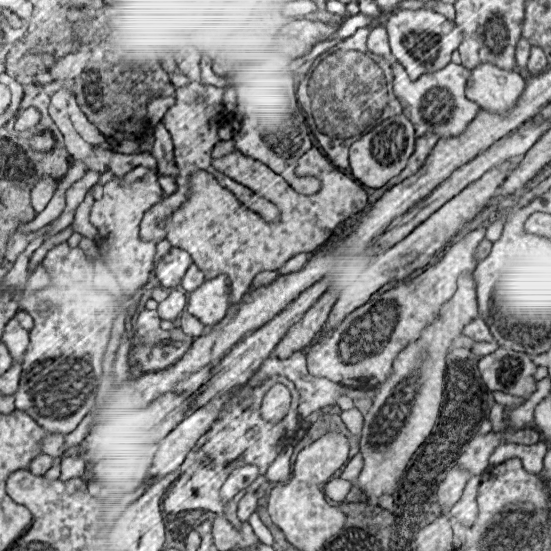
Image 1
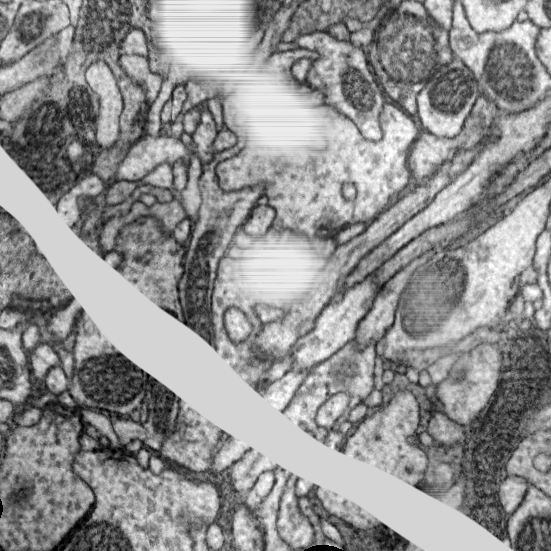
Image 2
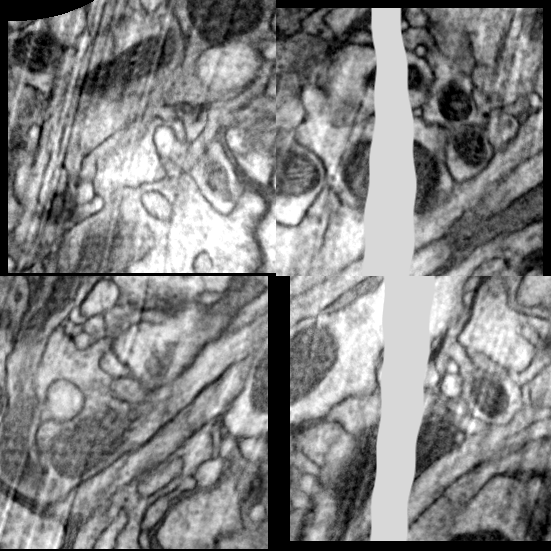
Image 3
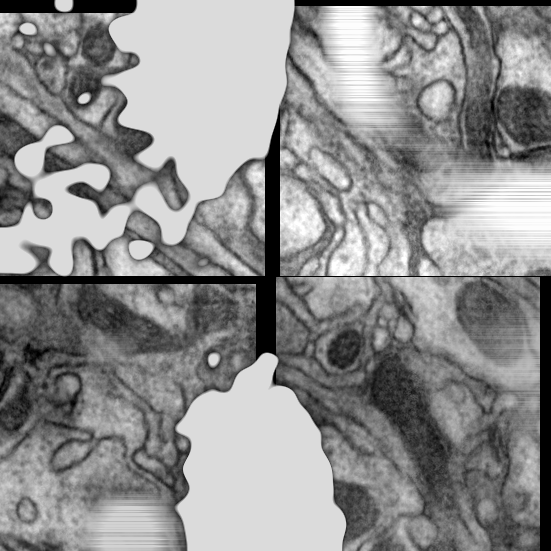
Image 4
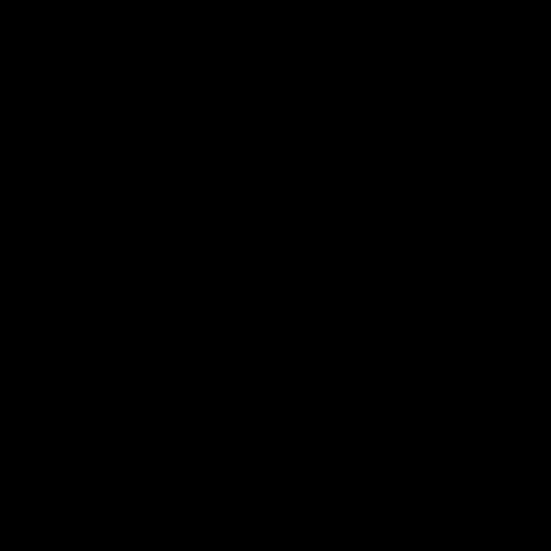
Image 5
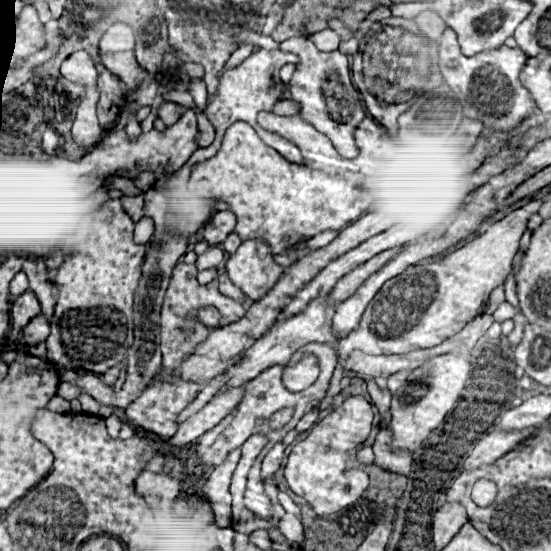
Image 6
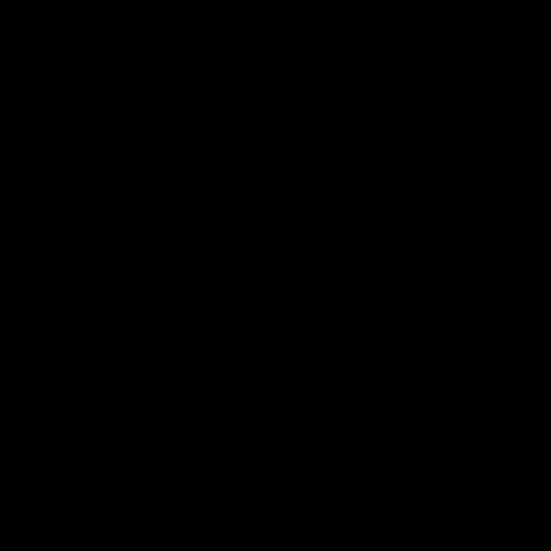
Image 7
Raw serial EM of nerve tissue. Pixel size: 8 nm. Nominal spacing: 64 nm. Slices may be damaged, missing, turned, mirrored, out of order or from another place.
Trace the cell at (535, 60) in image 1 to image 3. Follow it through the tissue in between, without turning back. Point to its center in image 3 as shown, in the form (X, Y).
(503, 128)

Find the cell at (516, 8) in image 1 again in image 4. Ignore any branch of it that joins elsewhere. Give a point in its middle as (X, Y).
(102, 46)

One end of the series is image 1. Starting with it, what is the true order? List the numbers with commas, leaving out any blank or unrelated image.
1, 6, 2, 4, 3

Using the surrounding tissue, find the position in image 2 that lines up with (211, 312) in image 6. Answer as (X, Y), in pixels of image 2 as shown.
(257, 306)

